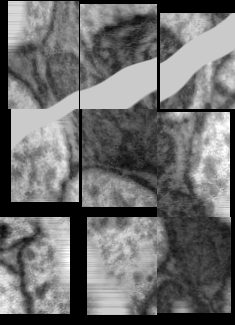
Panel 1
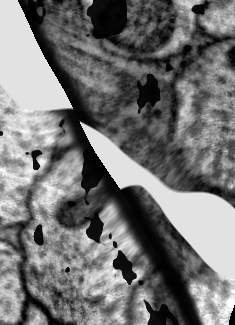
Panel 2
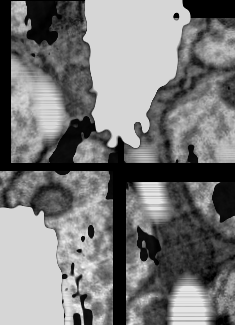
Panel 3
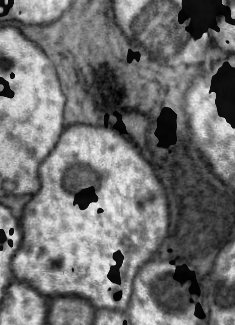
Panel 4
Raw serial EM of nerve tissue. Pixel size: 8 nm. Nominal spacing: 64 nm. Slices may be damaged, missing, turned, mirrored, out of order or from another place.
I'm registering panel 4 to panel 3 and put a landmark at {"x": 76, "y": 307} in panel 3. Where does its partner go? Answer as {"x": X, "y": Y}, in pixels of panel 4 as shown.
{"x": 102, "y": 286}

